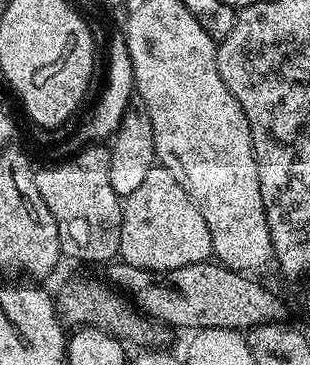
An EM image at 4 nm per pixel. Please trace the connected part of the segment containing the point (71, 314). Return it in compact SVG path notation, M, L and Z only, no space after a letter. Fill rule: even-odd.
M79 280L76 284L69 285L64 290L63 297L58 297L57 300L57 312L62 323L67 326L102 326L119 340L124 342L132 340L135 344L143 344L139 346L150 345L147 344L150 340L155 346L166 345L163 343L173 336L172 329L144 318L133 307L130 299L124 298L118 291L104 284L98 284L95 280Z

